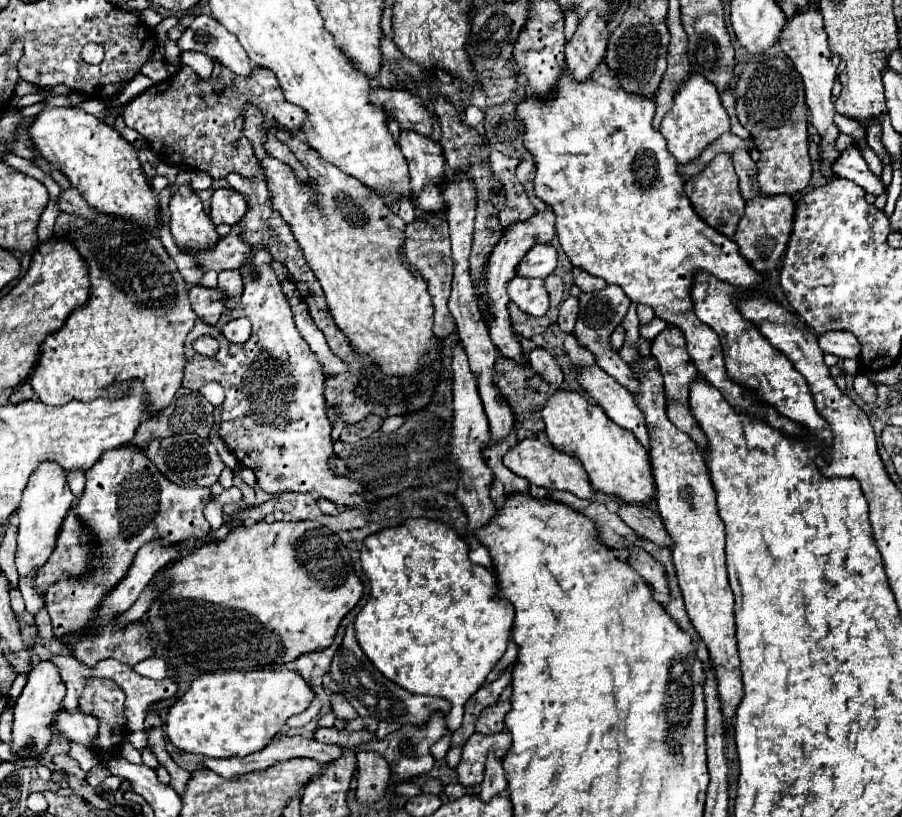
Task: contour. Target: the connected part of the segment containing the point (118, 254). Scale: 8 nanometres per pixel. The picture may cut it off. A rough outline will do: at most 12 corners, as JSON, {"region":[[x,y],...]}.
{"region":[[59,212],[89,302],[43,342],[37,400],[181,388],[197,318],[161,240]]}

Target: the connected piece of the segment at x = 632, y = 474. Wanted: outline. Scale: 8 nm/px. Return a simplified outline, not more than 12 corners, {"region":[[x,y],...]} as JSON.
{"region":[[577,392],[541,414],[549,442],[593,490],[649,504],[647,450]]}

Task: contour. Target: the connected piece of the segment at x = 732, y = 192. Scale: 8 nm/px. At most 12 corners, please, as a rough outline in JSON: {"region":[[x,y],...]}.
{"region":[[731,156],[685,182],[693,210],[733,238],[745,210]]}

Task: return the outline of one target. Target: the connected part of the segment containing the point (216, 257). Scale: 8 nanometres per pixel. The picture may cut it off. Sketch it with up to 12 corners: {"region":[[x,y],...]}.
{"region":[[241,228],[195,256],[203,270],[239,270],[251,246]]}

